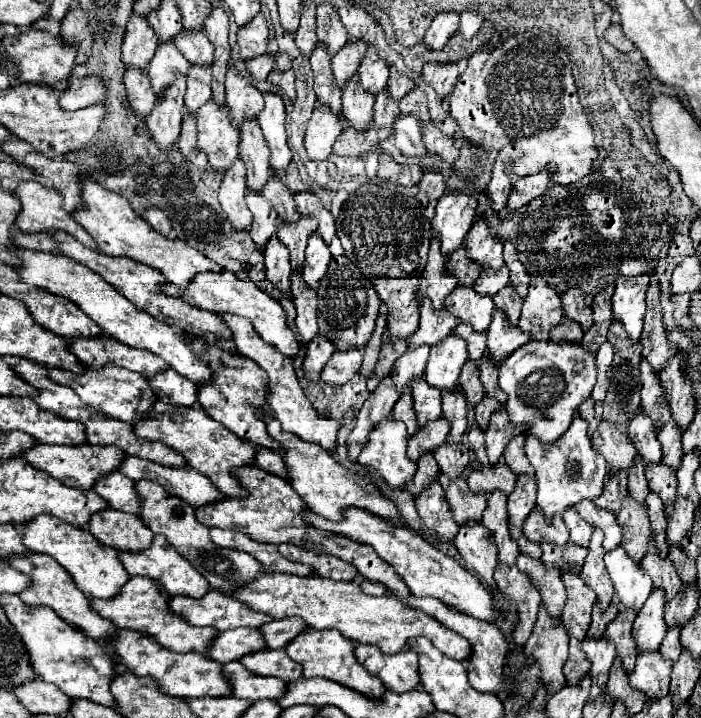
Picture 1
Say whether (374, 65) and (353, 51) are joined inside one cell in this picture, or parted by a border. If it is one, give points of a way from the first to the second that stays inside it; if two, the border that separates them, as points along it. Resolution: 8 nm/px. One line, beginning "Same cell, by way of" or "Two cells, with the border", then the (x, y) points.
Two cells, with the border (356, 76), (358, 68), (360, 67), (360, 64), (362, 63), (362, 60), (364, 59), (364, 56), (366, 55), (369, 46)

